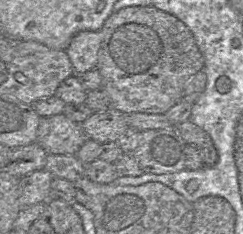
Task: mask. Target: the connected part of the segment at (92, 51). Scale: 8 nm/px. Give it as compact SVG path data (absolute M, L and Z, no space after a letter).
M81 31L71 40L66 53L75 74L97 68L98 53L101 47L100 31Z

